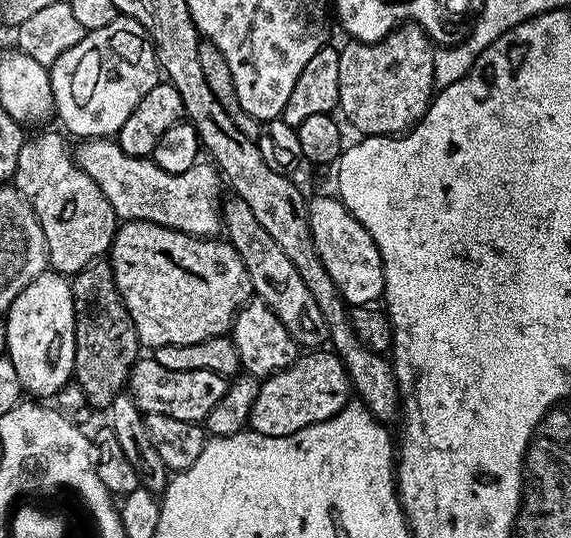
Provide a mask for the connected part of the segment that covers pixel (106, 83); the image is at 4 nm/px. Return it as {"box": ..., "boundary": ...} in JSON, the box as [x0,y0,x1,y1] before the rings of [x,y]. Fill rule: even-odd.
{"box":[49,16,161,139],"boundary":[[[116,16],[109,27],[101,27],[84,32],[81,43],[69,47],[49,66],[52,81],[54,112],[63,120],[62,128],[75,136],[75,139],[92,137],[114,138],[119,132],[121,123],[129,119],[133,107],[145,99],[145,91],[149,91],[160,80],[161,70],[155,59],[155,48],[151,46],[151,38],[147,36],[145,27],[131,17]]]}

